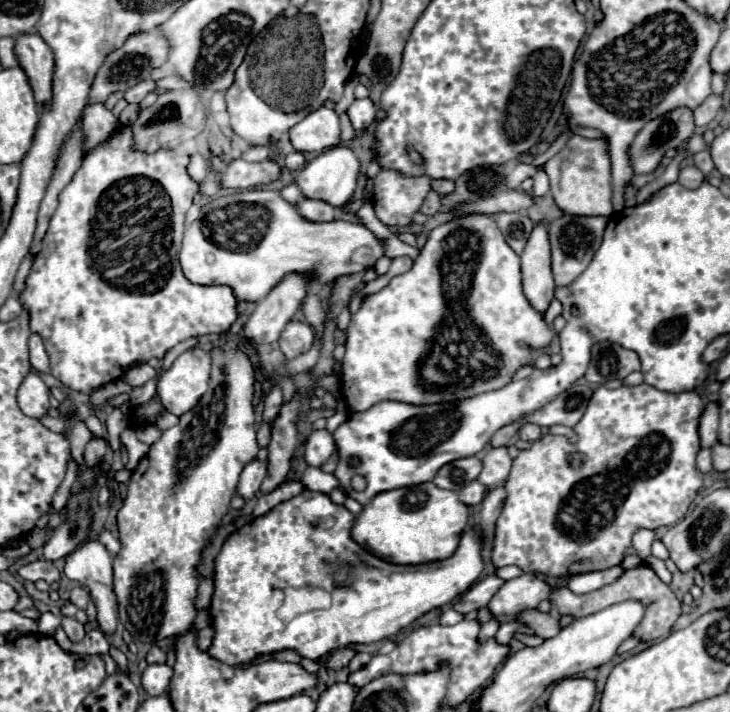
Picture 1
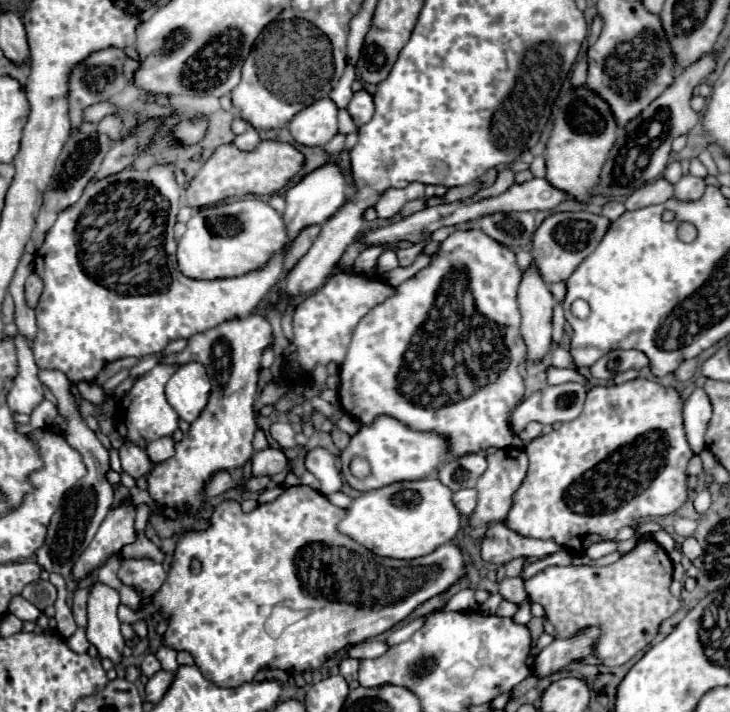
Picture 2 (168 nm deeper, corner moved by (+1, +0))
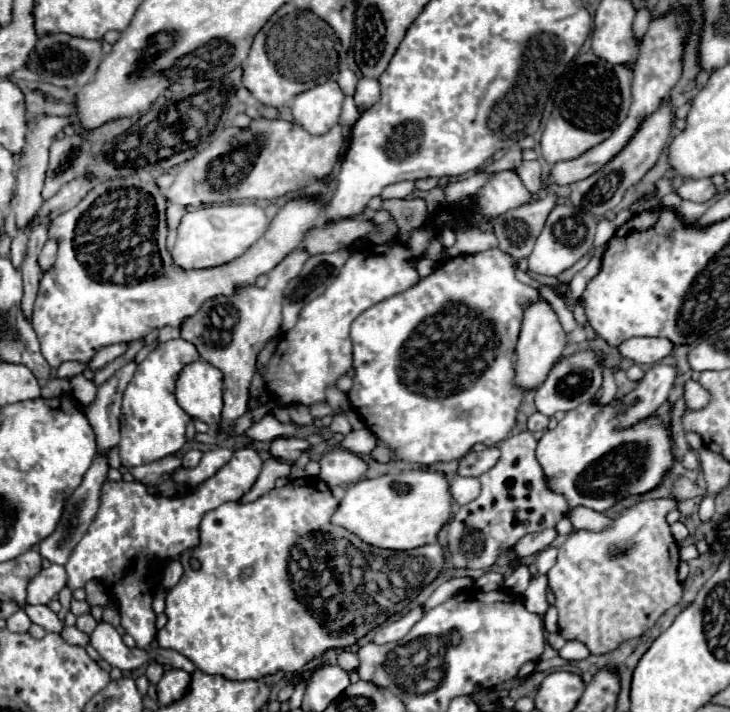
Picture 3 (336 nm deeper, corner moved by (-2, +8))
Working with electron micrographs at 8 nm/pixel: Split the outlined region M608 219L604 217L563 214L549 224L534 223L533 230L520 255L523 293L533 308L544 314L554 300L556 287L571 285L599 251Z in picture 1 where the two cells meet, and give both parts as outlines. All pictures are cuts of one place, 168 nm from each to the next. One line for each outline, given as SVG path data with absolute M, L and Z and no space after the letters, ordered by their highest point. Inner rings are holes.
M563 214L548 224L551 242L552 272L556 287L571 285L599 251L608 219L604 217L571 216Z
M534 223L533 230L520 255L523 293L533 308L544 314L554 300L556 284L552 272L549 226Z

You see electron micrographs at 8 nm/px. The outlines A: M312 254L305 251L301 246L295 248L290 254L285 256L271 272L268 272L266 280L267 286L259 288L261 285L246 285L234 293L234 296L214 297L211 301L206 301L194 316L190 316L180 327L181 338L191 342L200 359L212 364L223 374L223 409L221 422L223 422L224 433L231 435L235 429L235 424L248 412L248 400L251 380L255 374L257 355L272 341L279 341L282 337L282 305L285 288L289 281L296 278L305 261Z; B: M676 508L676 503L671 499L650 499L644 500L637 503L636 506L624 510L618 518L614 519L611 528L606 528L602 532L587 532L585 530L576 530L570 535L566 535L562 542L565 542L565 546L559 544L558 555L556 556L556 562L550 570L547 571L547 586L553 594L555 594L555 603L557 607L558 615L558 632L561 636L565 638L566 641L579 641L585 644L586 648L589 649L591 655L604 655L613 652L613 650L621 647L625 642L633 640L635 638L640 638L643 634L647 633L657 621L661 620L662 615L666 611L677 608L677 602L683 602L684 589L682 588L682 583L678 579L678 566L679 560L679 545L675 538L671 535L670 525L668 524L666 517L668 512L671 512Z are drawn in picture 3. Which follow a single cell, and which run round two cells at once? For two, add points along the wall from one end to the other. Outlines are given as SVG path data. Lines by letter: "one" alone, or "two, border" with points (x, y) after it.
A: one
B: one

